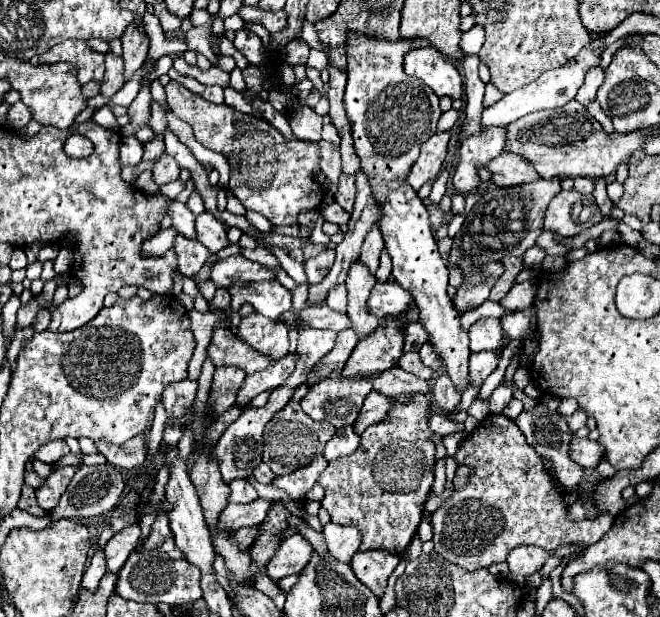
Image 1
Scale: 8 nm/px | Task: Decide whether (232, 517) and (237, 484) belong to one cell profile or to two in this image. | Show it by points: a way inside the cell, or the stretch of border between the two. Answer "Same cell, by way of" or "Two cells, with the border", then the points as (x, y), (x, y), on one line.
Two cells, with the border (229, 502), (248, 504), (253, 503), (254, 501), (256, 501), (256, 499), (259, 498)

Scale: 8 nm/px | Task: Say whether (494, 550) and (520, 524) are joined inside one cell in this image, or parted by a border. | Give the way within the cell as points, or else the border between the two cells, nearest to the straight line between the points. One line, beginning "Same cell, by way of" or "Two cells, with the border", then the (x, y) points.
Same cell, by way of (500, 544)

